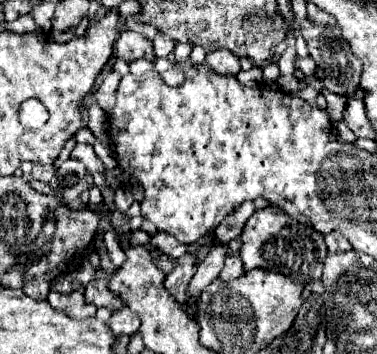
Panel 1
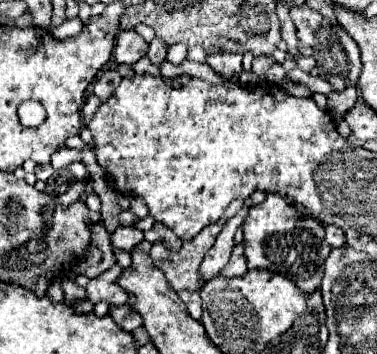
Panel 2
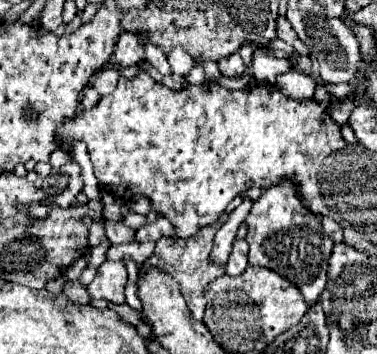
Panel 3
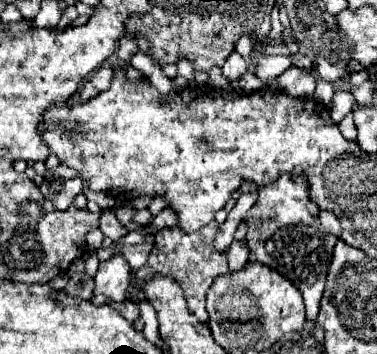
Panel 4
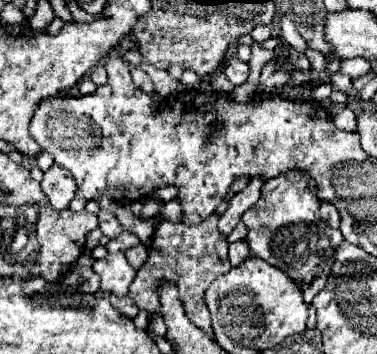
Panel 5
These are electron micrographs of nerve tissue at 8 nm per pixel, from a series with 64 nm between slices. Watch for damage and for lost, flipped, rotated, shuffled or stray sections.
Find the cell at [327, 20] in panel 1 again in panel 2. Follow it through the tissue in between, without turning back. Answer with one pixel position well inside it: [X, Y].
[320, 4]

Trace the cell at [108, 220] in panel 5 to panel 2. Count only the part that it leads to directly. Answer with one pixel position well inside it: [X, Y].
[127, 238]

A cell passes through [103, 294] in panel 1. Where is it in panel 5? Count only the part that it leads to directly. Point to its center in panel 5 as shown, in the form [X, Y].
[116, 272]

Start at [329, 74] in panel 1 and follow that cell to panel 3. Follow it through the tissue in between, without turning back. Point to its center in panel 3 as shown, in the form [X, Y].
[331, 44]

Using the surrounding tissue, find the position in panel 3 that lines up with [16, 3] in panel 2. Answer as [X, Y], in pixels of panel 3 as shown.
[16, 3]

